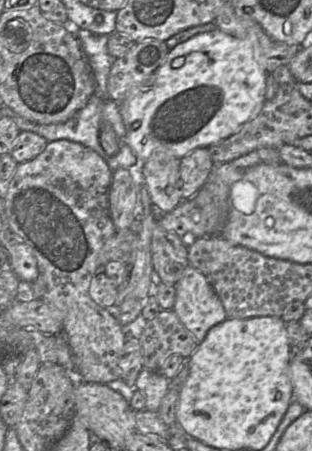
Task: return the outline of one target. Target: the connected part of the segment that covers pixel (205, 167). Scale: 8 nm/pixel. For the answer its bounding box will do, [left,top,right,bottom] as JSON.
[179,147,215,200]

